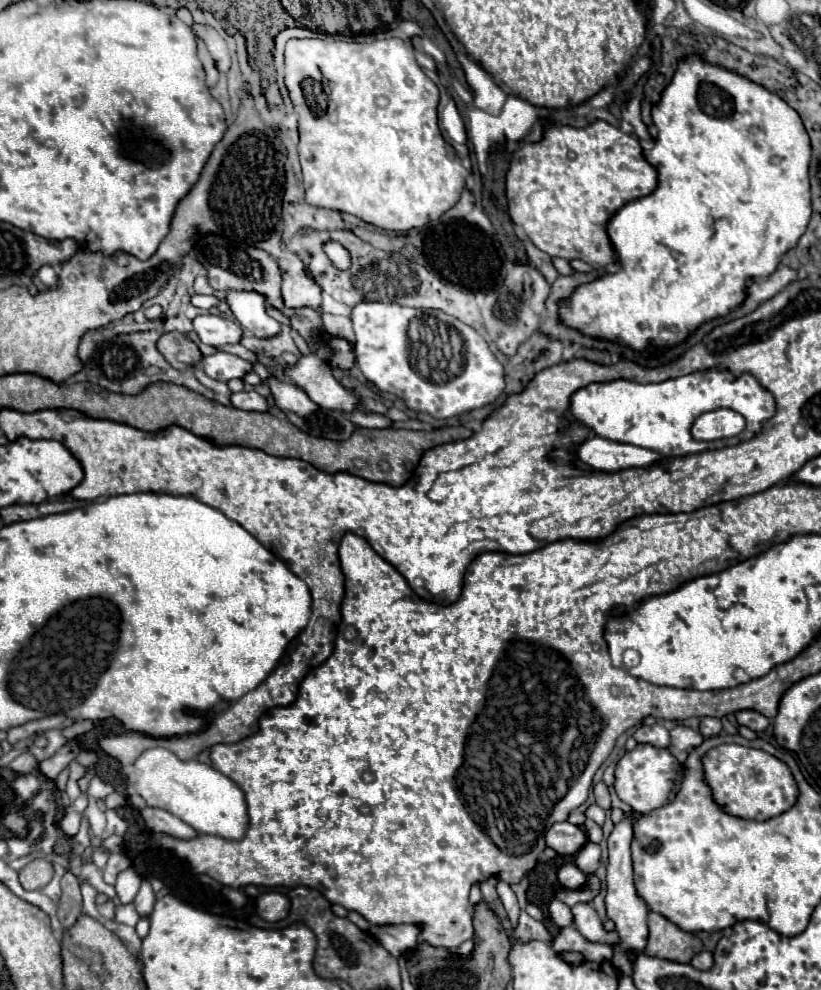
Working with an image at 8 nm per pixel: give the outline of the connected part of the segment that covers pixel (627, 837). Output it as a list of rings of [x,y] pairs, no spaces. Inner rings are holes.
[[[623,818],[611,832],[607,846],[609,846],[609,864],[607,864],[607,896],[605,896],[605,906],[607,906],[607,918],[615,922],[615,930],[619,932],[619,946],[615,948],[617,952],[613,954],[613,964],[621,968],[631,968],[631,960],[627,960],[629,950],[643,950],[647,944],[647,906],[645,902],[637,896],[635,886],[633,886],[633,868],[631,868],[631,852],[629,844],[633,838],[633,826],[629,818]]]

